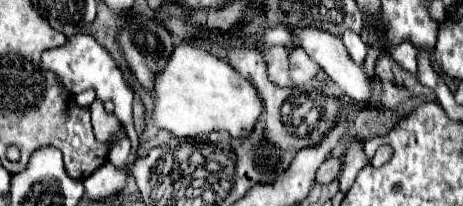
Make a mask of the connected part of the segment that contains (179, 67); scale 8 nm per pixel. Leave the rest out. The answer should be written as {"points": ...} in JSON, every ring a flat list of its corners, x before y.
{"points":[[184,42,174,46,164,70,154,76,150,94,154,100,154,110,150,114,152,122,178,138,204,136,212,130,226,130,232,136,242,136,246,130,254,128,262,112,262,102,250,80,240,76,222,58]]}

